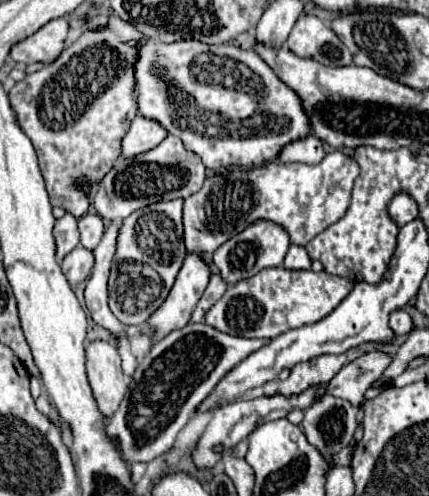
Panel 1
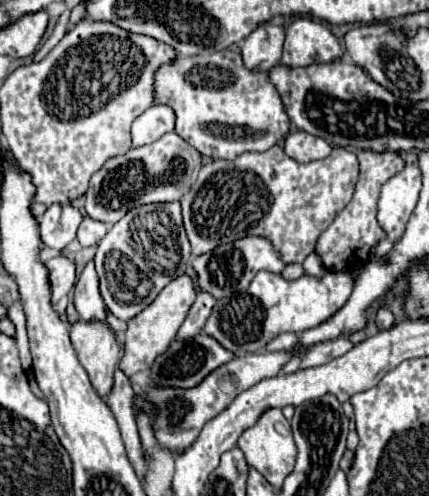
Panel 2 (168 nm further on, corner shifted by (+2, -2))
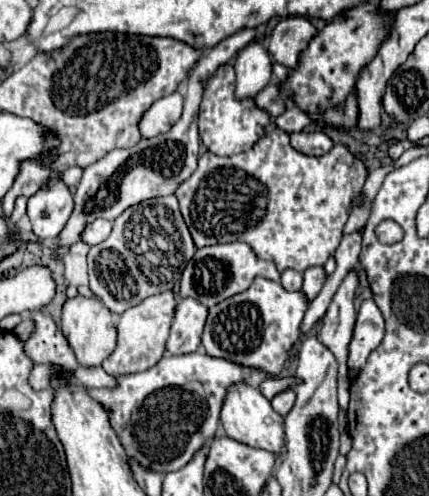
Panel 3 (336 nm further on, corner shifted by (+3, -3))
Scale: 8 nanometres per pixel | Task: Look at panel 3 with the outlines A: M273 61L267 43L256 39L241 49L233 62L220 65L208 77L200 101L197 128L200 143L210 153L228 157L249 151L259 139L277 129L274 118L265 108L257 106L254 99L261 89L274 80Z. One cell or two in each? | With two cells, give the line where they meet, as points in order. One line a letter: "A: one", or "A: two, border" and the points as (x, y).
A: two, border (233, 62), (235, 74), (234, 94), (238, 98), (251, 96), (253, 98)

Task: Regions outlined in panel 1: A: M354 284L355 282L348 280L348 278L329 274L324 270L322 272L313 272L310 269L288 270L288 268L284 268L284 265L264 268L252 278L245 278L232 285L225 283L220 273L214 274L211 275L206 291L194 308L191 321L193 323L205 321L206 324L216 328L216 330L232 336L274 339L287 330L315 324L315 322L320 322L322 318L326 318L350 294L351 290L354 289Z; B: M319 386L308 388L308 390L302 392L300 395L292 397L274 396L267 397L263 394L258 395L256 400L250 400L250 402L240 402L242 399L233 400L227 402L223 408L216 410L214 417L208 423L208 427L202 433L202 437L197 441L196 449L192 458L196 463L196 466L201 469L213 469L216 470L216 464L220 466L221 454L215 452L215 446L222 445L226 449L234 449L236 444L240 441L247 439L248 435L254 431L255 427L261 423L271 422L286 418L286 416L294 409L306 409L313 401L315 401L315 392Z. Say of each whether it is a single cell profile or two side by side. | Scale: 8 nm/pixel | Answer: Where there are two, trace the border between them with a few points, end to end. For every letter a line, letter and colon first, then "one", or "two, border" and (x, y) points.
A: two, border (229, 285), (205, 312), (205, 320)
B: one

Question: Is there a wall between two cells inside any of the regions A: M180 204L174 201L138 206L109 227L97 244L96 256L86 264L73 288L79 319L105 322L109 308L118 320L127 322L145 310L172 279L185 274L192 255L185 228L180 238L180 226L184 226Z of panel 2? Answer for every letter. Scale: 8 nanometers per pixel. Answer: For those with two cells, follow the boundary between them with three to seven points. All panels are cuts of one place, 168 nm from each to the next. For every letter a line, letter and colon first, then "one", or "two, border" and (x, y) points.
A: two, border (93, 261), (98, 278), (99, 293), (107, 307)

